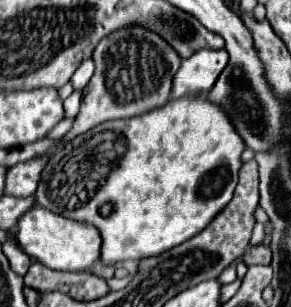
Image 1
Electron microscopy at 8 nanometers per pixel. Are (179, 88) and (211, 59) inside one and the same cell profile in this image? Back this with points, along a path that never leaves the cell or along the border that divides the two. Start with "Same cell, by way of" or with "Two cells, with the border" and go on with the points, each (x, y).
Same cell, by way of (178, 87), (192, 63)

